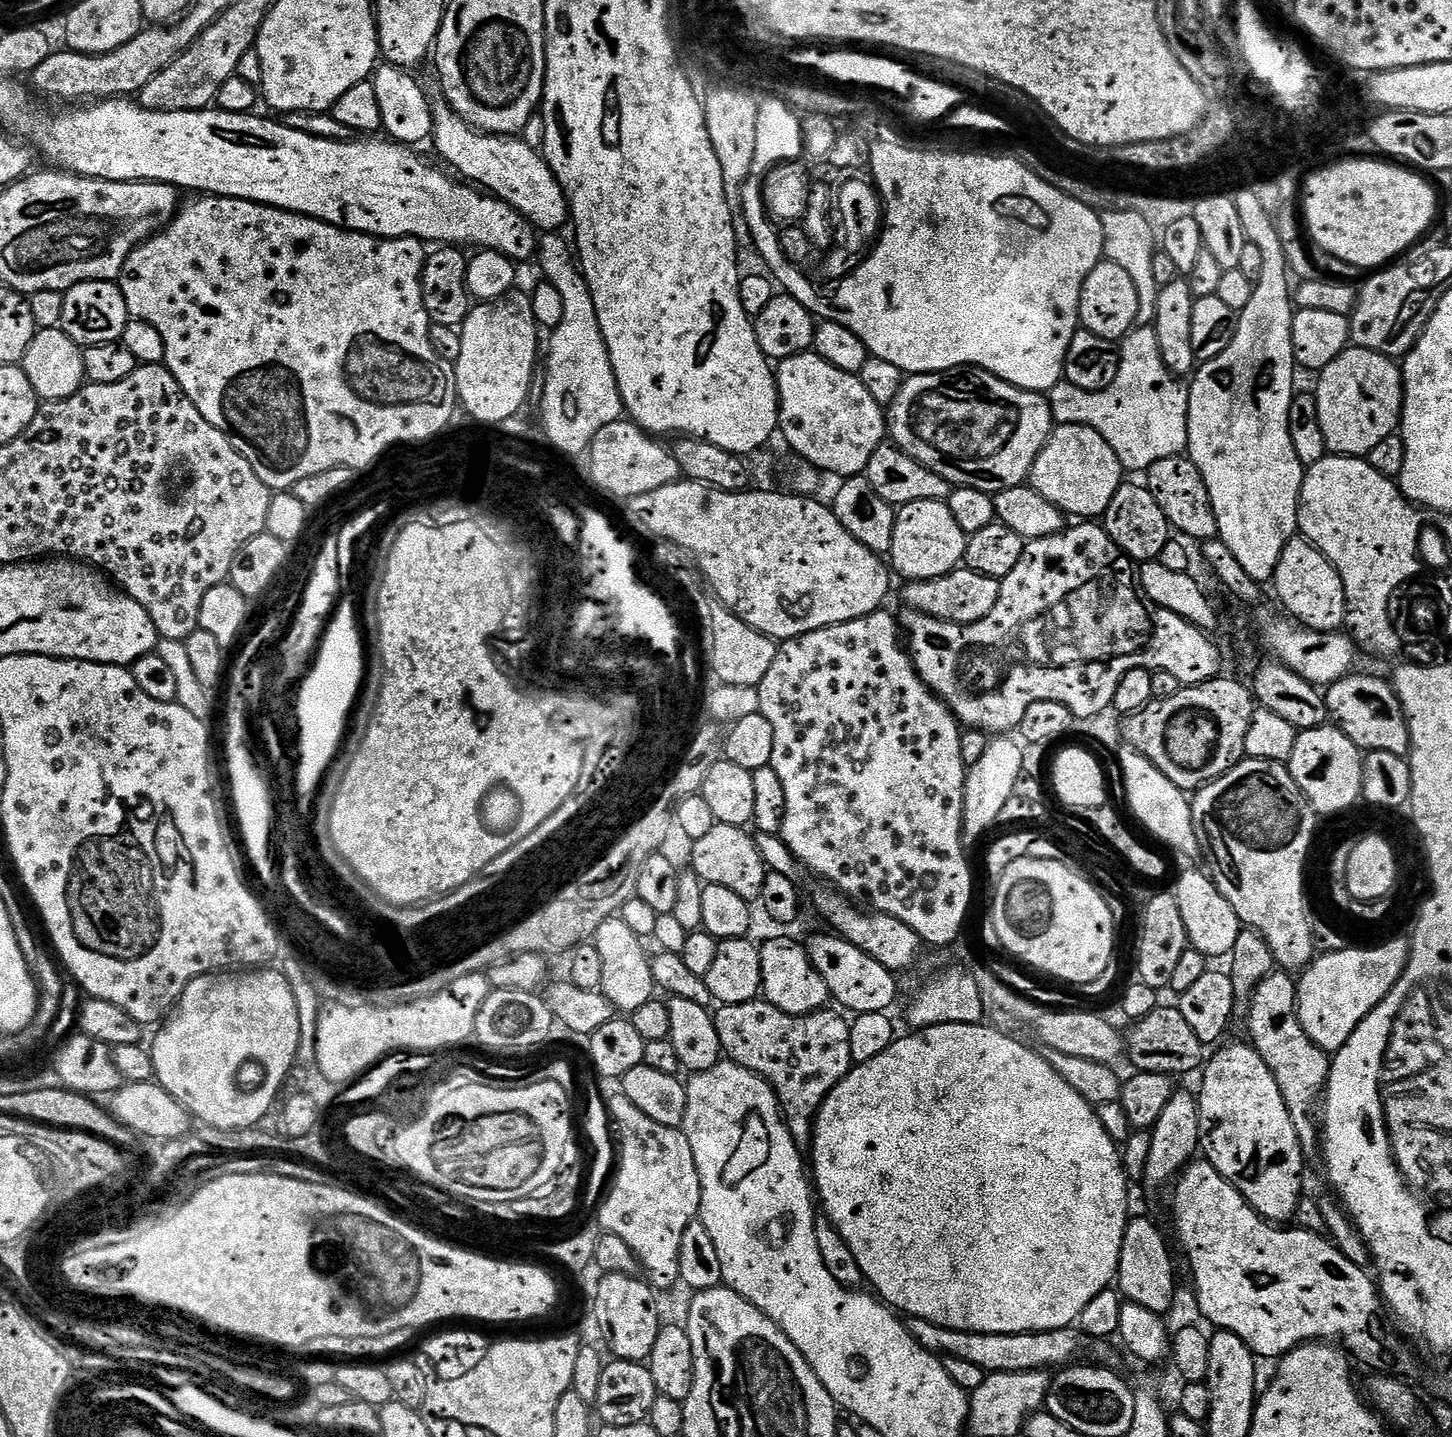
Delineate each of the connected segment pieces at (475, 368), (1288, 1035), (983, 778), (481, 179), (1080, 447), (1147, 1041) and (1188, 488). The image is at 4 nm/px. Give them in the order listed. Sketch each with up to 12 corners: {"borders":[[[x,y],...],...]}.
{"borders":[[[527,291],[458,329],[458,404],[500,426],[527,405],[542,329]],[[1271,972],[1246,1023],[1305,1157],[1318,1152],[1312,1117],[1329,1053],[1300,1025],[1298,984]],[[989,739],[967,769],[964,842],[1007,813],[1025,745]],[[433,105],[439,154],[541,233],[570,220],[543,155]],[[1053,427],[1030,486],[1100,518],[1125,480],[1098,430]],[[1179,1007],[1126,1032],[1136,1072],[1192,1072],[1206,1045]],[[1187,455],[1162,458],[1146,486],[1181,537],[1219,537],[1206,482]]]}

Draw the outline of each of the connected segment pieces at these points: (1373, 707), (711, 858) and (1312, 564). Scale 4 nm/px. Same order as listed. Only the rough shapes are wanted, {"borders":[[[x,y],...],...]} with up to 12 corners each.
{"borders":[[[1351,672],[1325,689],[1329,719],[1365,753],[1409,755],[1391,683]],[[716,824],[691,845],[691,871],[759,901],[769,870],[747,827]],[[1297,534],[1270,581],[1287,615],[1315,632],[1348,618],[1338,570]]]}

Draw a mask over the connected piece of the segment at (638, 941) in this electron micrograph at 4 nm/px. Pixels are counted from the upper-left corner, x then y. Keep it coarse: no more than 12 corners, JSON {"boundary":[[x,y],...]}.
{"boundary":[[619,915],[598,926],[599,991],[630,1014],[657,995],[645,941]]}

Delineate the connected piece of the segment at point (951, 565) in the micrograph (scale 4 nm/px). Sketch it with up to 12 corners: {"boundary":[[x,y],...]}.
{"boundary":[[943,500],[896,513],[890,564],[905,581],[963,565],[968,536]]}

